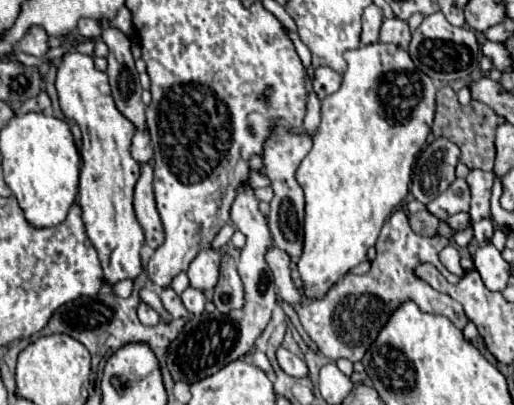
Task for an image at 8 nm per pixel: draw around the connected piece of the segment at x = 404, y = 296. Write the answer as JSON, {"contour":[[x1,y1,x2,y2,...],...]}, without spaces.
{"contour":[[395,211,383,225,381,235,375,243,377,257,371,263,371,269,365,275,347,275,341,283,333,285,323,297,313,299,311,303,305,303,297,309,297,315,301,319,303,329,309,333,309,337,317,343,319,351,337,361,339,357,345,357,349,361,361,361,365,351,371,347,379,331,387,325,391,313,403,305,405,301,413,301,419,305,423,313,439,313,451,319,459,329,465,327,469,321,465,313,461,311,461,305,451,299,449,295,443,295,429,287,427,283,413,277,413,267,419,263,433,263,449,283,457,283,459,277,451,275,443,263,439,261,439,251,447,247,451,241,441,235,433,237,421,237,413,233,409,227,407,215,403,211]]}

